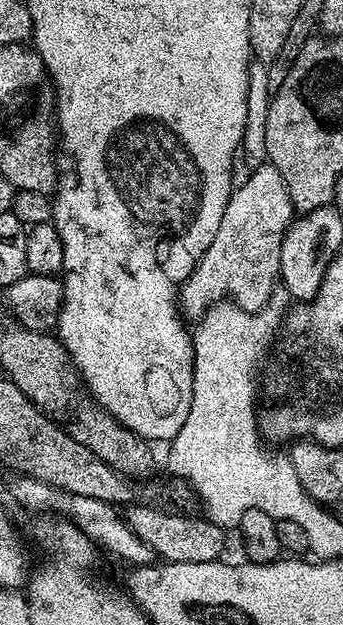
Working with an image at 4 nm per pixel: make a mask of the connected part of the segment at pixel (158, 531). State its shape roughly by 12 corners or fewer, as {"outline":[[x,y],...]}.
{"outline":[[131,504],[129,528],[163,562],[217,562],[224,527]]}

